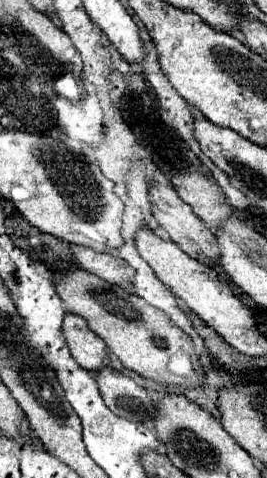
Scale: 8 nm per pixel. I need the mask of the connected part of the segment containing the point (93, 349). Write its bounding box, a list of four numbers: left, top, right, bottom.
[62,315,110,371]

